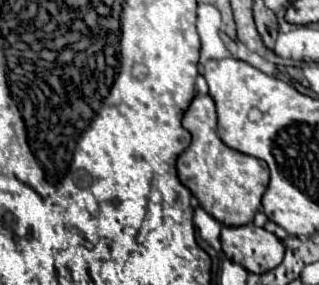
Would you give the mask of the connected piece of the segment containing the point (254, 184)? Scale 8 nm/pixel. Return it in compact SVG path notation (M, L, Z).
M194 95L182 113L182 125L190 131L192 143L178 155L178 179L198 199L200 207L222 225L238 227L252 223L268 187L268 165L262 159L230 149L216 133L216 107L210 95Z

